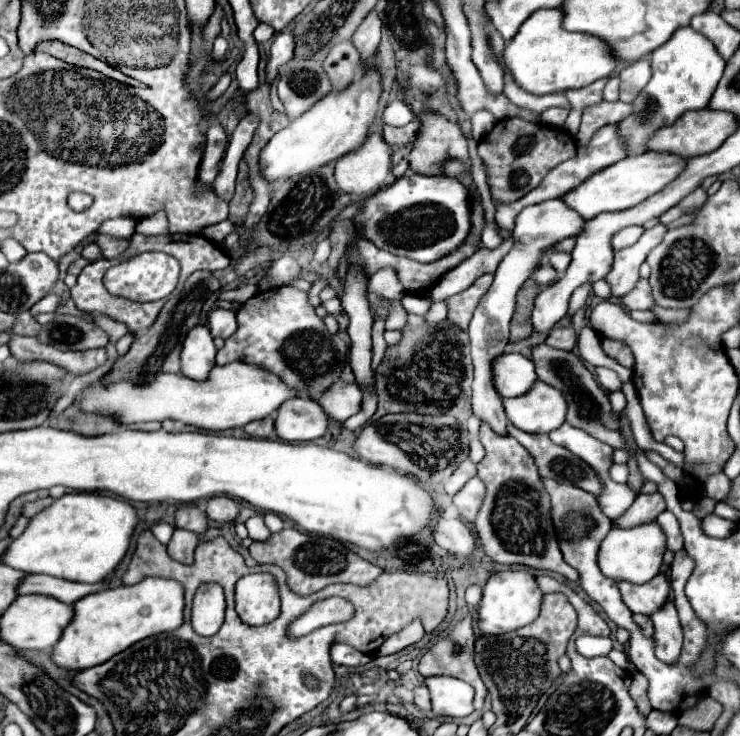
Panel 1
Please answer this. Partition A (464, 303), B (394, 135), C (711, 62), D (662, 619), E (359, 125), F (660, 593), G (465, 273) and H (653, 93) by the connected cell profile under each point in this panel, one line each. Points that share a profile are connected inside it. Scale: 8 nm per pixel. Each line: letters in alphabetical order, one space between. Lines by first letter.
A
B
C H
D
E
F
G

